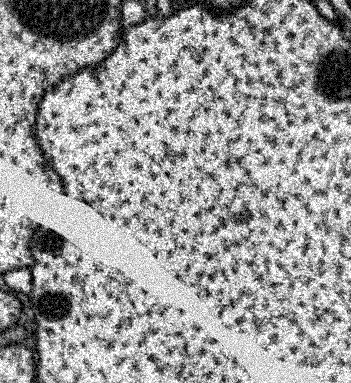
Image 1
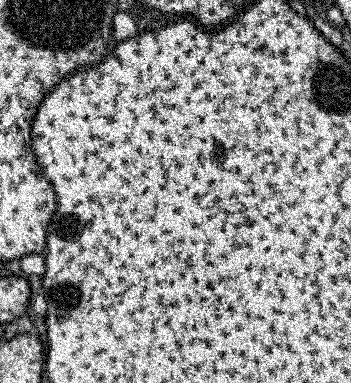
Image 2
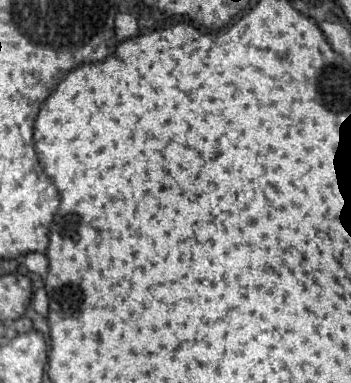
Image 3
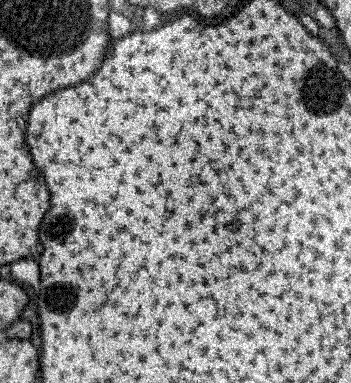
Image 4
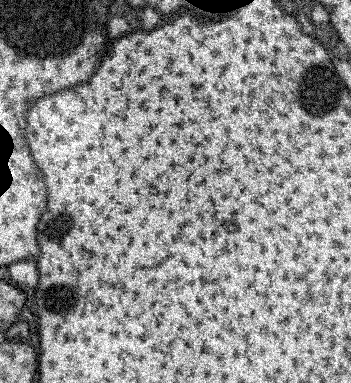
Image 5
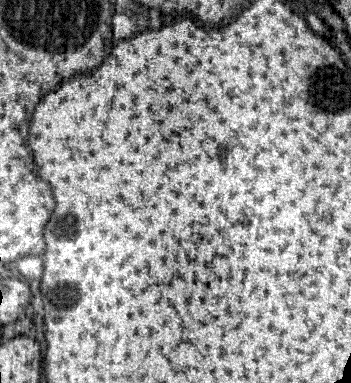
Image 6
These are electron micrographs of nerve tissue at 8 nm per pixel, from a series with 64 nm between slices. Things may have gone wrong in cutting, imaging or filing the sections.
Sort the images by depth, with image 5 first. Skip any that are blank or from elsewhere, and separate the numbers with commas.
5, 4, 1, 6, 2, 3

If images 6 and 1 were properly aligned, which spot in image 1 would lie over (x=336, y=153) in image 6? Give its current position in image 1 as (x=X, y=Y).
(x=347, y=140)

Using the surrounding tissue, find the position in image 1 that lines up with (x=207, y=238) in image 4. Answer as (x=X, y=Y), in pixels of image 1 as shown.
(x=214, y=230)

